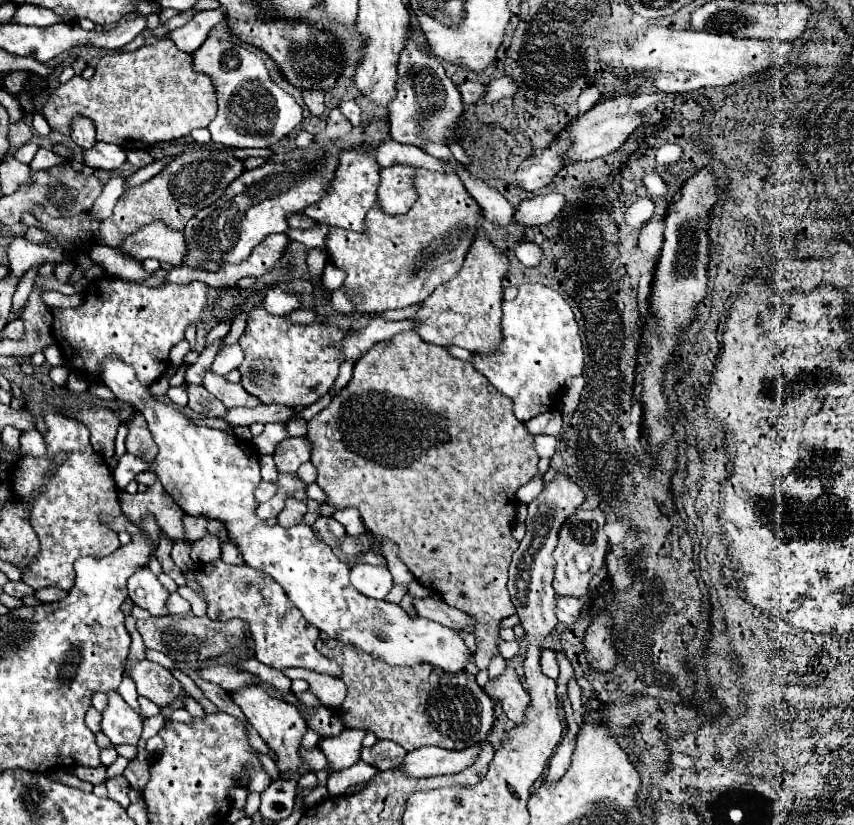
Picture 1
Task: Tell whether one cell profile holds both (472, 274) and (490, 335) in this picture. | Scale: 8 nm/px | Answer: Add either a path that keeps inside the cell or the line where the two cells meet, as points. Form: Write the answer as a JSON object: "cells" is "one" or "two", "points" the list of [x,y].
{"cells":"one","points":[[475,305]]}

